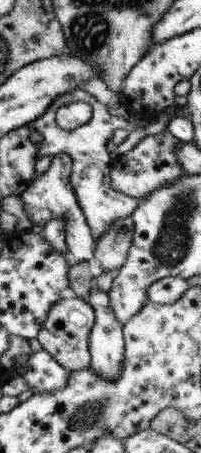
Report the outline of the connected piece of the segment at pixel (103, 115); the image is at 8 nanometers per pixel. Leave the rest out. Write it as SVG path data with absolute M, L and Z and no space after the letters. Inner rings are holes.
M80 87L53 99L53 103L49 105L47 111L41 117L35 119L33 123L27 125L31 131L37 130L43 136L43 142L40 143L39 149L37 149L39 158L66 154L72 160L71 187L73 187L79 206L89 223L89 227L91 227L91 232L93 231L97 235L103 235L105 231L109 231L111 223L115 223L117 219L132 215L133 211L137 209L137 205L139 205L139 200L131 199L113 189L110 172L114 160L110 157L106 146L111 141L115 130L128 128L128 124L130 124L130 129L137 130L138 128L145 128L149 122L148 119L137 119L135 116L129 117L129 123L125 122L123 118L113 117L109 113L107 105L103 105L101 101L97 101L93 95ZM73 101L84 101L91 105L93 107L93 117L82 127L77 127L73 131L65 131L57 125L56 113L59 107L69 105Z

